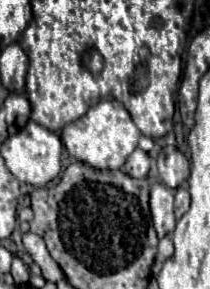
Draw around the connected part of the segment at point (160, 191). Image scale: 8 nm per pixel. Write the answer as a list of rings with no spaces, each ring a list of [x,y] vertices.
[[[162,183],[150,185],[150,211],[158,237],[170,235],[176,227],[176,217],[174,217],[174,193],[166,185]]]

